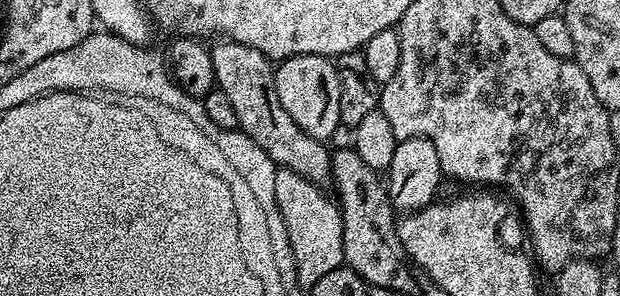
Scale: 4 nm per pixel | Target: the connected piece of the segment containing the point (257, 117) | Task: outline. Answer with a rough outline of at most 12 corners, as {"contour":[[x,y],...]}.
{"contour":[[230,39],[210,46],[218,92],[277,167],[323,187],[331,154],[281,107],[275,69]]}

